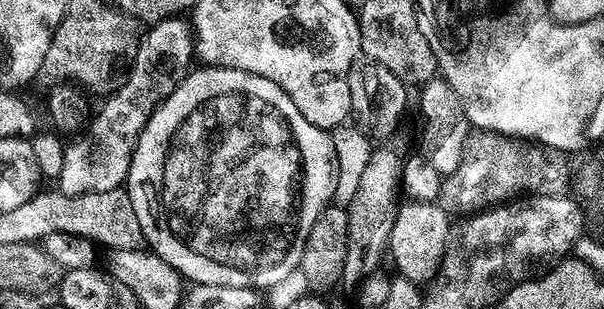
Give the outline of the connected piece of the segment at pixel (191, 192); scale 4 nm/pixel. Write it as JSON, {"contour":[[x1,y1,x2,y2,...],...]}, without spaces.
{"contour":[[200,65,200,70,192,69,187,79,180,81,160,101,143,126,139,140,135,144,135,155,131,161,132,175,143,177,143,186,151,197,151,218,155,226,148,225,145,230,145,242,152,254,161,256,165,264,177,268,188,283,204,286,205,284,229,284,230,286,275,286,283,282,291,273,300,269,302,253,305,252,309,232,317,218,332,201,336,184,336,161,332,135,326,130,317,128,301,116,297,104,273,80,257,76,228,66]]}

